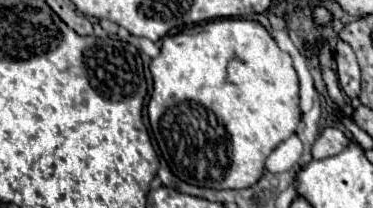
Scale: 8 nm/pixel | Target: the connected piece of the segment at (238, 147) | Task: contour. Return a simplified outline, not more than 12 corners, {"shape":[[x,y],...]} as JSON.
{"shape":[[258,21],[166,35],[152,135],[170,171],[254,185],[300,123]]}

